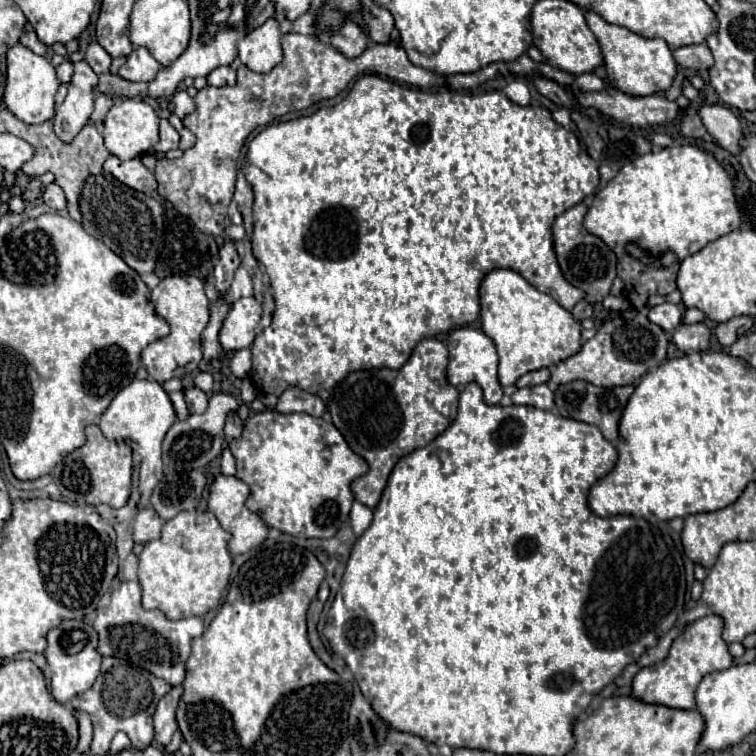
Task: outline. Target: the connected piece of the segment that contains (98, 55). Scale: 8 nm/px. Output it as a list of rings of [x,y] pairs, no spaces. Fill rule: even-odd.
[[[92,42],[86,50],[86,64],[96,72],[96,74],[102,74],[102,72],[108,72],[110,68],[110,54],[98,44],[98,42]]]

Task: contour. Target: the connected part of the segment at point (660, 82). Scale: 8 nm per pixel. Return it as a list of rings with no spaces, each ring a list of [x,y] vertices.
[[[594,10],[584,12],[586,24],[596,36],[602,56],[604,56],[604,66],[606,66],[606,76],[612,86],[618,90],[632,94],[632,96],[650,96],[656,92],[664,92],[670,88],[674,76],[676,76],[676,62],[674,56],[668,48],[668,44],[660,38],[644,38],[636,32],[630,32],[628,28],[608,24],[600,14]]]

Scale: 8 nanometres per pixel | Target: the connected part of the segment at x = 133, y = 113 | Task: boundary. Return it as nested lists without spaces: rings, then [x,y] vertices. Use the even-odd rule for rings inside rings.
[[[124,98],[118,100],[106,120],[104,120],[104,144],[110,150],[110,154],[118,158],[136,158],[146,154],[156,142],[158,142],[158,122],[160,118],[156,116],[154,108],[146,104],[144,100],[138,98]]]

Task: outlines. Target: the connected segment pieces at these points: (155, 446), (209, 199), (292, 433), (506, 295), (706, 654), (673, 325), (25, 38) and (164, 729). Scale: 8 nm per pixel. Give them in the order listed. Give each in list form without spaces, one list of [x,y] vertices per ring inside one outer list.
[[[132,380],[126,388],[122,388],[108,410],[100,418],[100,428],[108,440],[124,440],[134,452],[142,456],[142,468],[140,468],[140,508],[144,508],[150,500],[152,488],[162,478],[162,438],[166,436],[166,430],[176,422],[176,410],[170,402],[170,396],[166,390],[152,380]]]
[[[288,32],[282,36],[282,52],[284,58],[278,66],[274,66],[268,74],[256,74],[246,66],[238,68],[238,82],[234,86],[224,86],[224,88],[214,88],[214,86],[206,86],[198,92],[198,96],[194,98],[196,102],[196,112],[188,114],[184,118],[184,126],[194,132],[196,136],[196,144],[192,148],[188,148],[182,158],[178,160],[166,160],[160,158],[156,164],[156,180],[158,180],[158,194],[162,198],[166,198],[168,202],[172,202],[172,206],[188,216],[204,234],[210,236],[218,236],[224,232],[224,228],[228,226],[228,204],[232,200],[234,194],[234,182],[236,182],[236,162],[242,150],[242,144],[246,142],[248,134],[258,128],[258,126],[266,126],[270,124],[274,118],[284,116],[288,112],[298,112],[304,108],[310,108],[312,104],[318,104],[326,98],[334,98],[338,96],[352,80],[356,74],[368,74],[368,72],[376,72],[382,76],[388,76],[392,80],[398,82],[406,82],[410,86],[418,86],[418,88],[440,88],[446,86],[444,76],[434,74],[432,70],[414,66],[404,48],[396,48],[394,44],[370,44],[364,54],[360,54],[354,60],[348,60],[344,54],[340,54],[338,50],[334,50],[326,40],[314,38],[314,36],[302,36],[302,34],[294,34]]]
[[[274,410],[252,414],[242,436],[230,442],[230,452],[238,466],[236,478],[250,486],[246,506],[260,514],[270,528],[278,528],[296,538],[332,538],[348,520],[350,506],[354,504],[354,494],[350,490],[352,480],[368,470],[366,460],[350,450],[332,422],[324,422],[310,414],[278,414]]]
[[[492,270],[486,274],[480,284],[480,320],[482,330],[498,348],[502,386],[512,386],[526,372],[554,366],[582,348],[582,324],[552,296],[536,290],[514,270]]]
[[[716,614],[694,620],[686,626],[686,630],[674,638],[668,656],[656,666],[642,668],[632,682],[632,694],[648,704],[664,704],[670,708],[694,708],[694,690],[698,682],[716,670],[724,670],[732,666],[732,656],[728,652],[728,644],[722,638],[724,622]]]
[[[664,302],[664,304],[652,306],[648,318],[650,318],[654,324],[662,326],[662,330],[674,332],[674,330],[680,326],[680,322],[682,322],[682,308],[676,306],[676,304]]]
[[[24,32],[24,34],[22,34],[22,38],[20,38],[20,44],[22,44],[22,46],[26,46],[26,48],[30,48],[30,50],[32,50],[32,52],[36,52],[36,54],[42,54],[42,56],[44,56],[44,54],[46,54],[46,50],[48,50],[48,48],[38,40],[36,32]]]
[[[182,685],[172,688],[156,706],[154,712],[154,740],[162,746],[168,746],[172,740],[172,734],[176,732],[178,724],[176,724],[176,708],[182,696]]]

